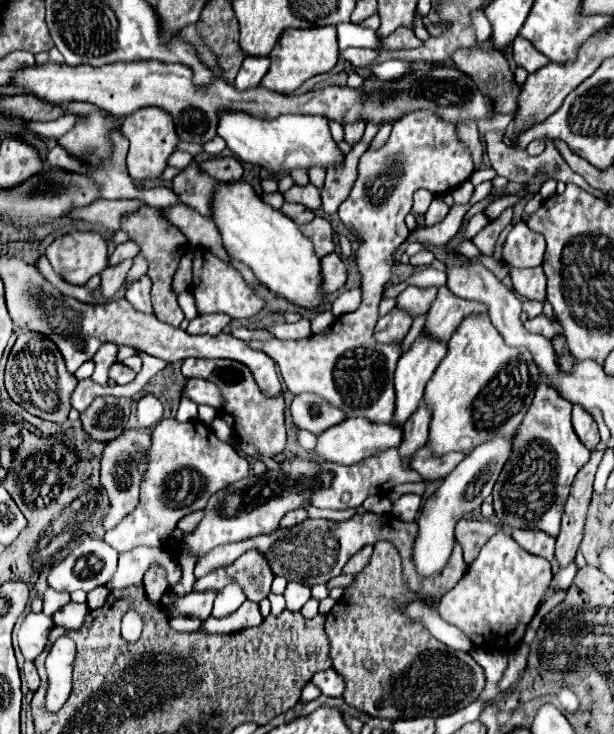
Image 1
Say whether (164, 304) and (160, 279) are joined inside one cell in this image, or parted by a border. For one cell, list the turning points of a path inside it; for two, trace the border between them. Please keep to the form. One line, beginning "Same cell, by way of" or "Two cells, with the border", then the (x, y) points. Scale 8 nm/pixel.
Same cell, by way of (162, 292)

